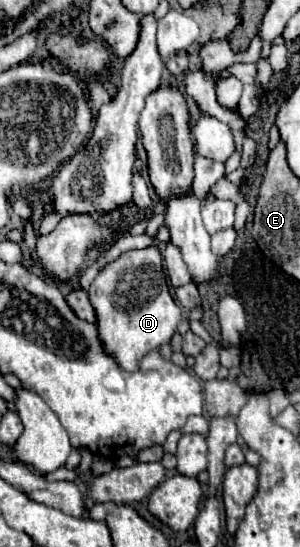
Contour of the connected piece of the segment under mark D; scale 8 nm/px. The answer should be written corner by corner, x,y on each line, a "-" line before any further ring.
156,244
144,250
130,250
106,264
92,282
90,302
98,316
98,334
104,350
116,358
124,370
138,370
138,362
172,338
180,322
180,308
170,298
162,270
162,252

